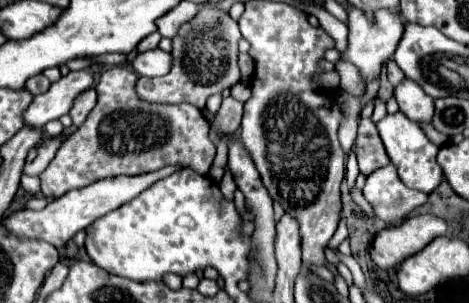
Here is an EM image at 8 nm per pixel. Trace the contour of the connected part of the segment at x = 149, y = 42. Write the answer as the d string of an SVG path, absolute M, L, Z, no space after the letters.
M153 32L144 38L138 45L137 50L142 53L148 51L150 49L155 49L158 47L158 44L161 40L162 36L157 32Z

